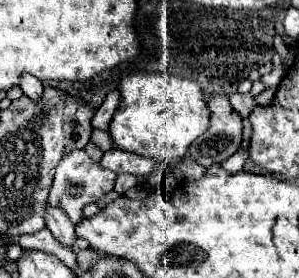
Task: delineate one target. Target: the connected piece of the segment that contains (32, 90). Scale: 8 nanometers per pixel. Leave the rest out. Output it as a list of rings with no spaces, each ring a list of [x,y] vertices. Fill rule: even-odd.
[[[21,73],[21,83],[19,83],[19,87],[23,89],[23,93],[27,95],[27,97],[41,97],[39,93],[41,93],[41,81],[37,79],[37,77],[33,77],[33,75],[29,75],[29,73]]]

